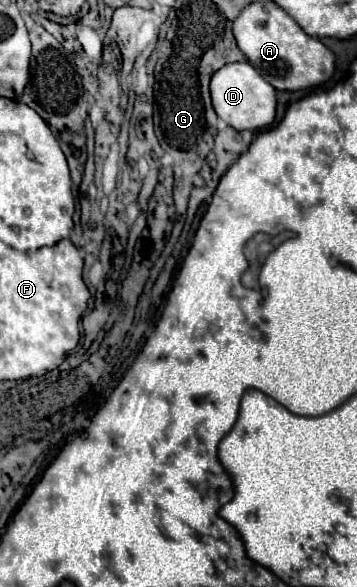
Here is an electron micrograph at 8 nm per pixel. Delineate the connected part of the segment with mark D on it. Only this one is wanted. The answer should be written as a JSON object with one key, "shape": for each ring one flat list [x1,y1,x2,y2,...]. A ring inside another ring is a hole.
{"shape":[[229,63,213,73,211,83,211,103,219,119,229,123,237,131,257,131,269,127,275,121,275,89,247,63]]}

